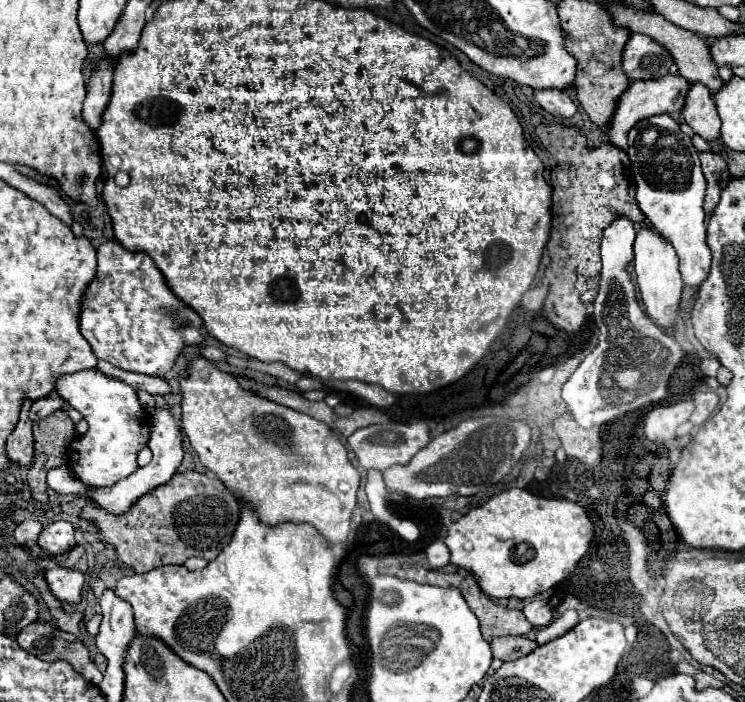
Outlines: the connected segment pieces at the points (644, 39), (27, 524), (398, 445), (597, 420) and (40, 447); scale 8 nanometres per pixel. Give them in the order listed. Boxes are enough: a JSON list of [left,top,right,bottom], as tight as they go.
[[623,33,673,81],[13,521,41,545],[347,421,429,471],[563,217,685,431],[27,411,74,507]]

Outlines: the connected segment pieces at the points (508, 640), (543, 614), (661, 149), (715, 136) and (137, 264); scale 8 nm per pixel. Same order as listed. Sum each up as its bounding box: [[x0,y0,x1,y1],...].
[[491,637,537,661],[523,601,553,627],[629,115,711,287],[683,85,721,143],[81,239,203,377]]

